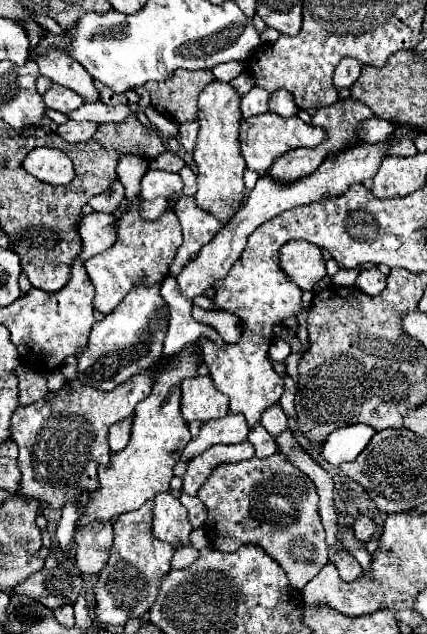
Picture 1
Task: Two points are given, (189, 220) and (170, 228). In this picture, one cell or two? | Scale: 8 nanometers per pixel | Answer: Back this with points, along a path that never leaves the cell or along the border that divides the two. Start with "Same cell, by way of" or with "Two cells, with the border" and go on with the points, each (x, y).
Two cells, with the border (169, 273), (170, 266), (174, 261), (174, 258), (176, 257), (177, 250), (183, 243), (181, 225), (178, 220), (178, 217), (173, 212), (172, 207)

